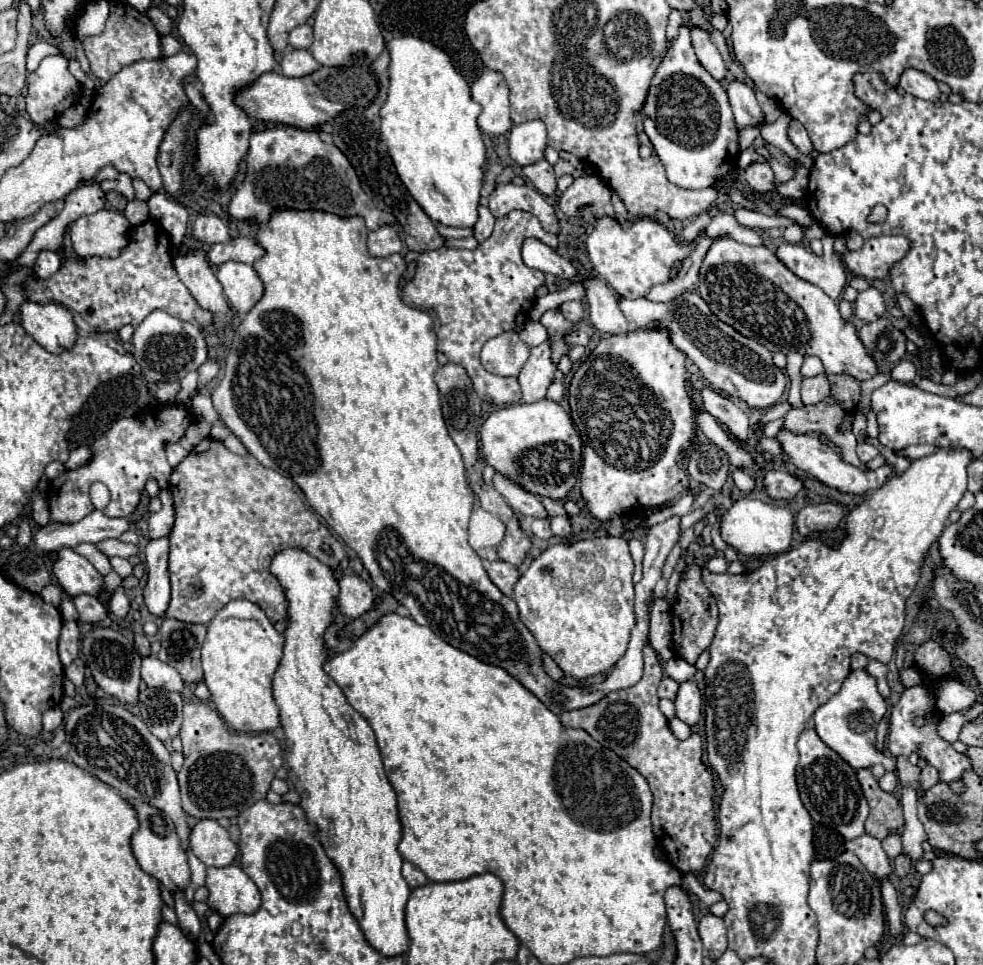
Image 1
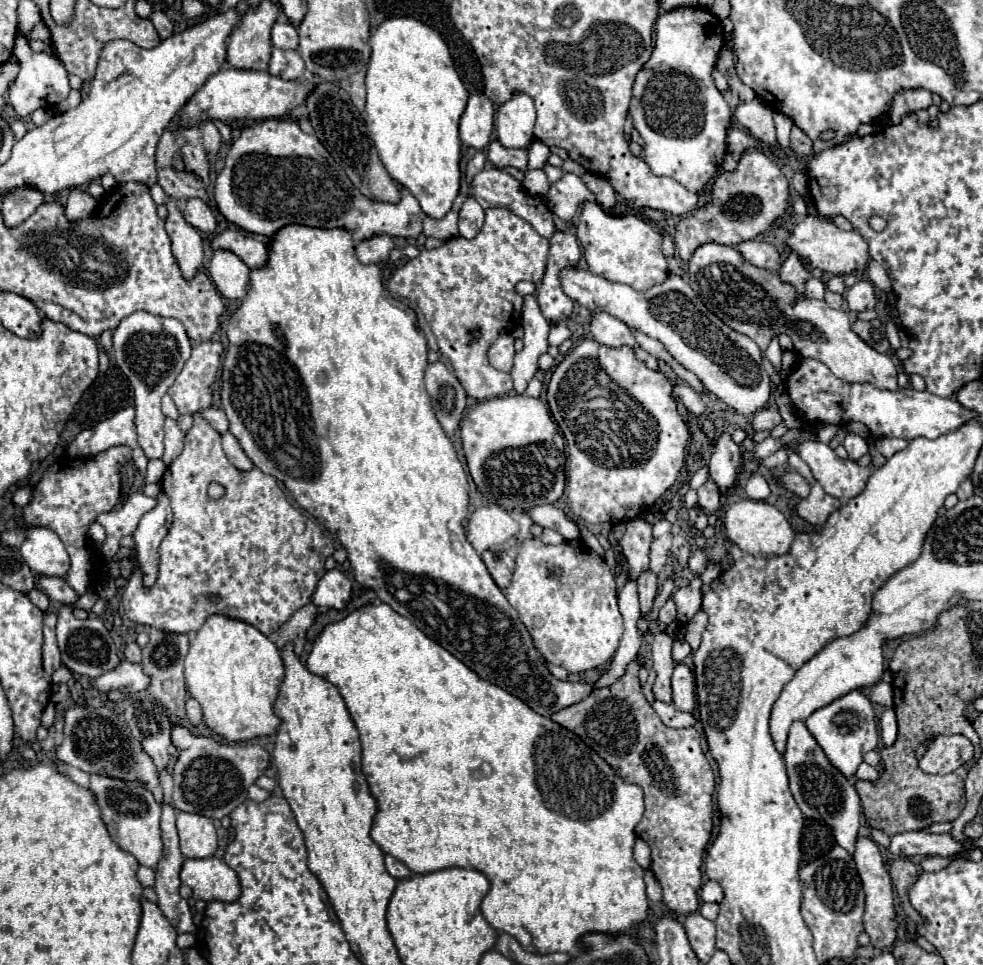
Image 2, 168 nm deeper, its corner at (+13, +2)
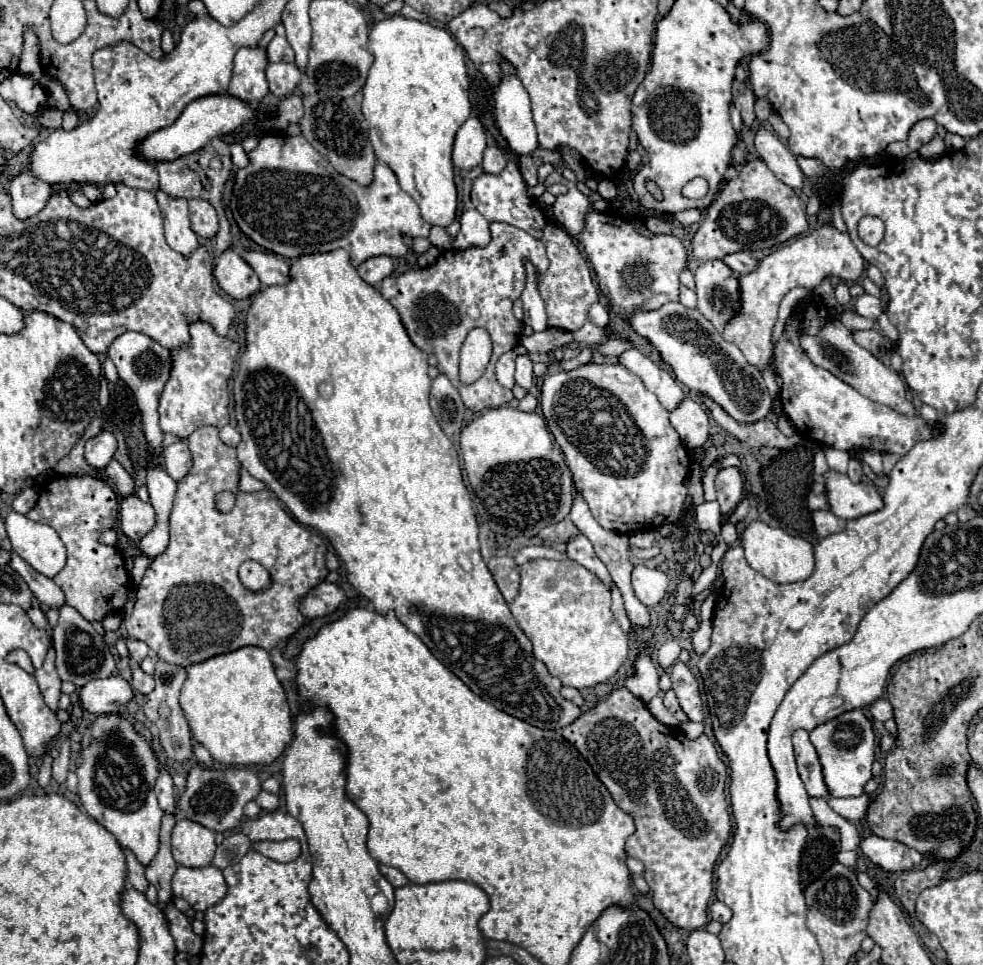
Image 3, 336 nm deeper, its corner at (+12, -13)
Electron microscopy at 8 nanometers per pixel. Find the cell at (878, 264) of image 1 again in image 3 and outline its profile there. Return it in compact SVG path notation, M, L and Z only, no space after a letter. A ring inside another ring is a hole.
M831 225L817 227L809 231L805 237L793 239L791 245L785 245L769 253L767 257L759 259L757 271L751 271L749 275L739 277L741 311L737 311L733 319L729 319L723 331L723 339L737 345L741 353L745 355L745 359L759 371L773 369L771 333L777 323L777 309L779 309L783 295L797 285L815 289L829 275L839 277L845 283L853 283L861 277L863 271L865 271L865 259L851 243L849 233L841 233Z

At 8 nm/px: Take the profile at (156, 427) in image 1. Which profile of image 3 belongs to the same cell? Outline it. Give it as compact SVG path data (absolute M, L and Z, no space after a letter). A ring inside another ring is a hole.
M59 477L39 495L37 505L27 513L29 519L53 527L67 547L67 563L53 577L63 589L65 603L75 607L87 621L103 621L105 615L123 609L129 593L129 575L121 555L111 545L103 545L99 535L115 527L119 501L115 491L97 477Z

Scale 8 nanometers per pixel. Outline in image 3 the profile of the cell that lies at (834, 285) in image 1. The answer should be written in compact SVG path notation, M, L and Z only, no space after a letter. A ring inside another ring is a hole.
M737 251L737 253L729 253L723 257L723 263L735 273L735 275L743 275L755 269L757 259L753 259L749 253L745 251Z

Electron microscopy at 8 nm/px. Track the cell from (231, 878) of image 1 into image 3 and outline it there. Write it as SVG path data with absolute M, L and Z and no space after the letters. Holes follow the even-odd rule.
M213 865L205 867L181 867L171 879L173 895L185 899L195 911L205 911L219 903L225 893L225 879L221 869Z

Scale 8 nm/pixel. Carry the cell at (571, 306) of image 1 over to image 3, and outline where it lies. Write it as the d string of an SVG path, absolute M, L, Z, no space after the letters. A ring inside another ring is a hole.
M549 223L543 229L541 241L545 243L547 257L549 257L549 269L543 273L543 277L539 281L541 297L547 303L547 317L549 317L547 325L565 329L565 331L577 331L587 321L589 307L595 303L595 299L599 299L597 289L593 287L593 281L591 281L587 261L581 257L579 249L573 243L573 239L569 237L569 233L555 223Z

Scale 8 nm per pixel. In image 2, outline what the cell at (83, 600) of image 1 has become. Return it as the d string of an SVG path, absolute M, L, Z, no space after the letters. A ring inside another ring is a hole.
M40 576L38 580L40 588L48 594L50 600L56 600L60 604L68 604L68 606L74 606L78 602L78 594L66 584L66 580L62 578L48 578L48 576Z

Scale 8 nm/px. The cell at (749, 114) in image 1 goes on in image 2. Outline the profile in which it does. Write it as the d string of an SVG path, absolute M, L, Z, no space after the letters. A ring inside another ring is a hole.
M752 100L748 104L740 102L732 110L732 124L742 124L744 128L750 130L750 134L772 146L776 144L776 134L774 134L774 120L772 120L772 110L762 102L762 100Z

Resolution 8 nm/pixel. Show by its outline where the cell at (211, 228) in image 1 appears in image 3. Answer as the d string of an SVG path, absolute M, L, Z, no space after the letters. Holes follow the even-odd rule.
M191 199L189 201L189 215L191 215L191 229L205 239L213 239L219 229L219 219L213 205L205 199Z

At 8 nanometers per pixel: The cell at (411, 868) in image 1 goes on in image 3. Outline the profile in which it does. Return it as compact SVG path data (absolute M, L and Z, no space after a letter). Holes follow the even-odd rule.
M379 865L379 871L381 871L381 875L383 875L383 877L393 885L393 887L403 887L403 885L409 883L409 879L407 879L399 869L395 869L395 867Z

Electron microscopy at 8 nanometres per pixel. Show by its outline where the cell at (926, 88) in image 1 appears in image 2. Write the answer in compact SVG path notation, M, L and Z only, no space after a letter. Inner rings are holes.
M924 88L900 90L894 96L892 110L890 110L890 124L896 124L904 114L918 112L920 108L928 108L932 104L932 94Z

